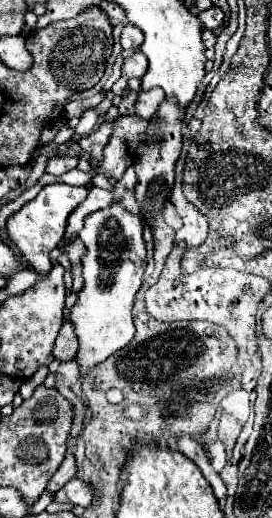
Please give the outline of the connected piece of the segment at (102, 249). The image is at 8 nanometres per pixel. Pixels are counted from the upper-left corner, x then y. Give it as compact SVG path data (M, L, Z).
M115 202L103 210L97 210L85 218L85 226L79 232L79 238L87 246L87 254L83 256L83 278L85 286L79 292L79 300L75 308L71 310L71 322L75 326L75 334L79 338L79 352L75 356L81 374L85 374L91 366L103 362L111 352L117 352L117 348L123 348L129 344L129 340L135 334L133 318L131 318L131 308L133 308L133 298L137 290L141 288L141 278L147 266L147 250L145 250L145 240L143 240L143 224L137 216L127 212L127 208L121 202Z

